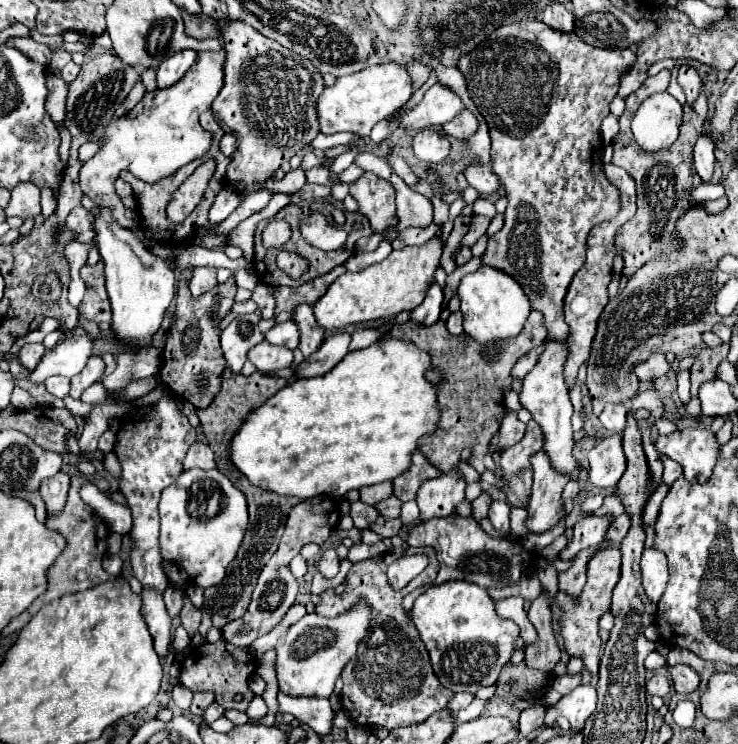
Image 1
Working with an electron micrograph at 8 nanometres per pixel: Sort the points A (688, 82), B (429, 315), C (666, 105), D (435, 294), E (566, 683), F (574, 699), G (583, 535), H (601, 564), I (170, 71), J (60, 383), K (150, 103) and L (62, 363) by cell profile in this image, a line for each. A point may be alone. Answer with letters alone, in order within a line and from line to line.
A
B D
C
E
F
G
H
I
J
K
L

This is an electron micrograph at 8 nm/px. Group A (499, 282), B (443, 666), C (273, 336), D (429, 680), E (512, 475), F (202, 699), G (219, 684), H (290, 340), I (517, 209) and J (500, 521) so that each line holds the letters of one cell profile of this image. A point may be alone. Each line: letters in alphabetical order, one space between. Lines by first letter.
A
B
C H
D
E
F
G
I
J

